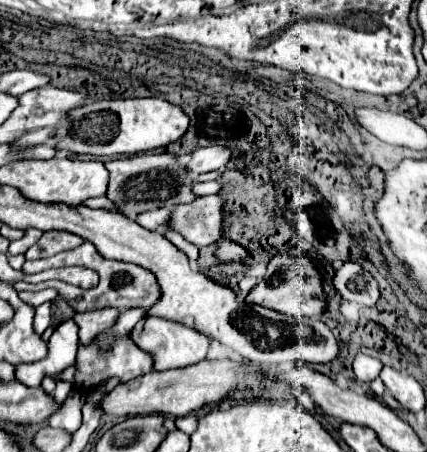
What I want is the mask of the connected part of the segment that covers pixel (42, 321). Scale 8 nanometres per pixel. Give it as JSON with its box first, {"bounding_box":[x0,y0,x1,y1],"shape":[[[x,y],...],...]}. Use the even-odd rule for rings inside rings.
{"bounding_box":[33,303,51,333],"shape":[[[43,303],[35,309],[35,319],[33,319],[33,329],[35,333],[43,333],[49,325],[51,325],[51,309],[49,309],[51,303]]]}

